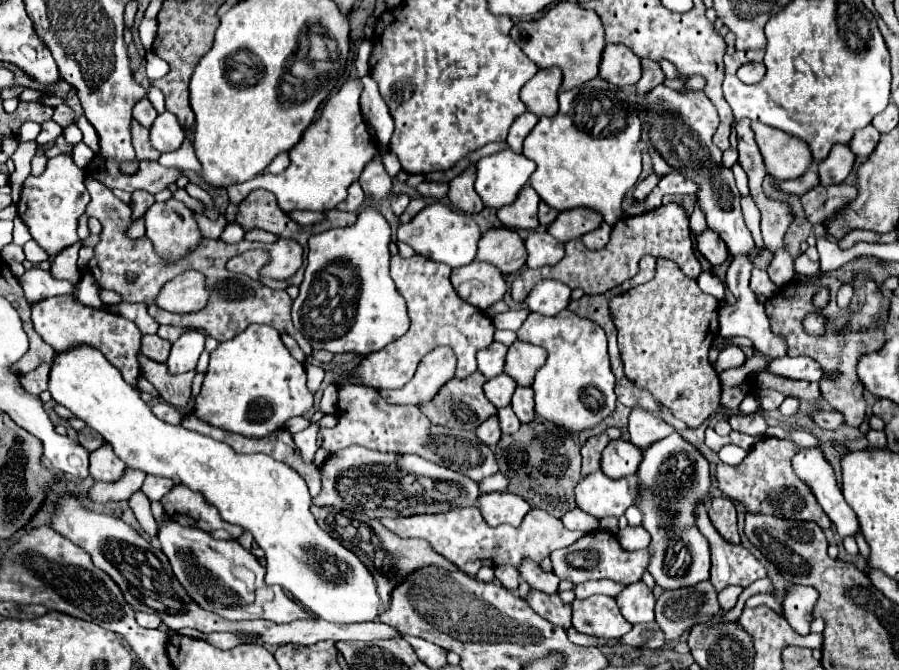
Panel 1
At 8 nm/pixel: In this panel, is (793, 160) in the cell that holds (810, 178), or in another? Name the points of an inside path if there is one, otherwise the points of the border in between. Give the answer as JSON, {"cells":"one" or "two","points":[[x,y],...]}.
{"cells":"two","points":[[775,181],[798,179],[812,165],[812,162]]}

